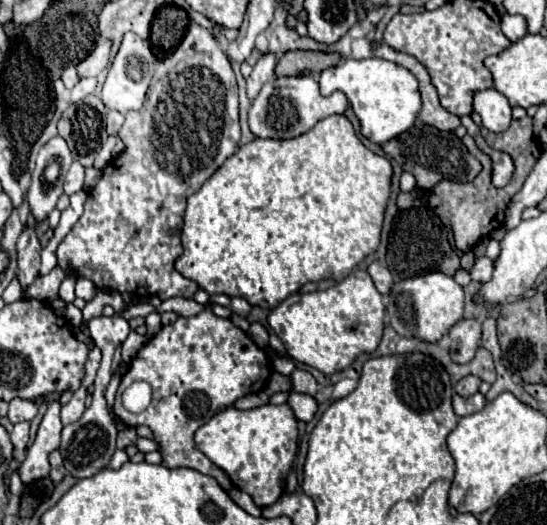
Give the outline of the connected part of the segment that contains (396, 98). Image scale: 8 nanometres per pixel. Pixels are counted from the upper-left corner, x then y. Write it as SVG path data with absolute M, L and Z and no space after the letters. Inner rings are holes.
M368 57L368 59L360 59L360 61L344 59L336 67L324 69L320 73L318 83L320 83L322 95L342 91L348 97L348 103L360 121L362 135L378 145L382 145L382 143L398 137L406 129L410 129L422 107L416 77L408 69L404 69L396 63L390 63L386 59L376 59L376 57Z

